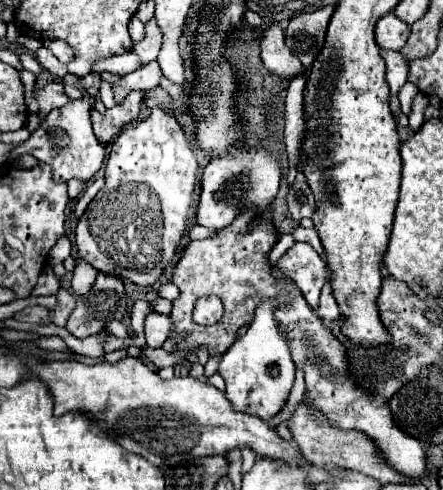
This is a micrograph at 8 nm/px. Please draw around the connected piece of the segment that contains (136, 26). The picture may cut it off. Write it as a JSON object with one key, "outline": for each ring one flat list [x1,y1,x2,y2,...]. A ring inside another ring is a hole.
{"outline":[[134,17,134,19,130,21,128,31,130,31,130,37,132,37,132,43,134,43,134,45,144,39,144,23,142,23,138,17]]}

